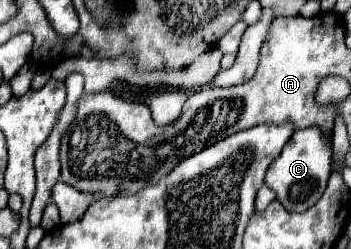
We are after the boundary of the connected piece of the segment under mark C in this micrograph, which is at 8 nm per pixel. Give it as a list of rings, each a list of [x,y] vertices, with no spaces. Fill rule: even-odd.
[[[306,127],[294,131],[280,157],[268,167],[264,181],[288,211],[306,211],[322,197],[332,173],[332,163],[332,139],[320,127]]]

